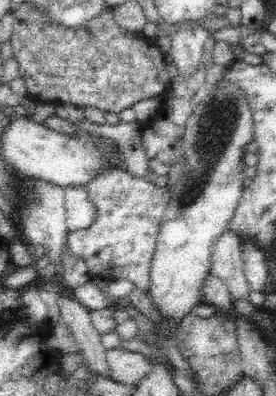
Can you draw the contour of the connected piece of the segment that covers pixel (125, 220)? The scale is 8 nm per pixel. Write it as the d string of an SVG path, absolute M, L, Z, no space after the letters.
M116 167L102 169L86 188L96 206L96 221L86 229L68 232L67 245L72 255L83 259L91 277L104 280L126 278L149 295L150 262L171 190L156 186L147 177L134 177Z

